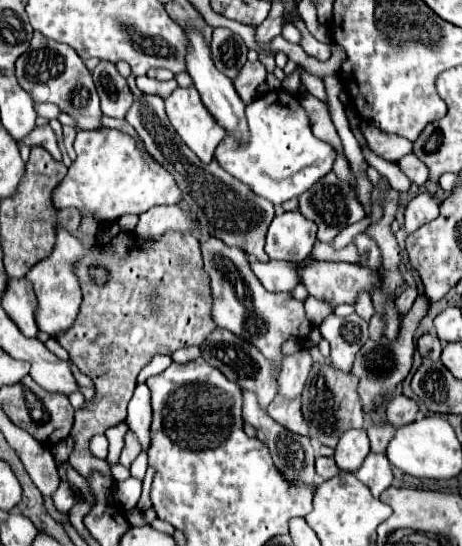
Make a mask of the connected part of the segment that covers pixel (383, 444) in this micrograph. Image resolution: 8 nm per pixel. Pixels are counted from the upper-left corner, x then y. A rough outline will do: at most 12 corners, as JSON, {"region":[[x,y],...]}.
{"region":[[367,424],[373,454],[385,452],[395,428]]}

